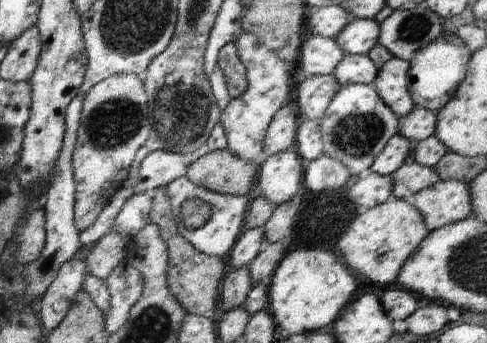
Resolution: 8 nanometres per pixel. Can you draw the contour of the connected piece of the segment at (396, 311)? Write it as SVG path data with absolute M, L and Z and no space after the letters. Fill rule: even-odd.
M389 288L382 290L379 299L388 318L393 320L406 320L423 302L416 294L404 288Z

